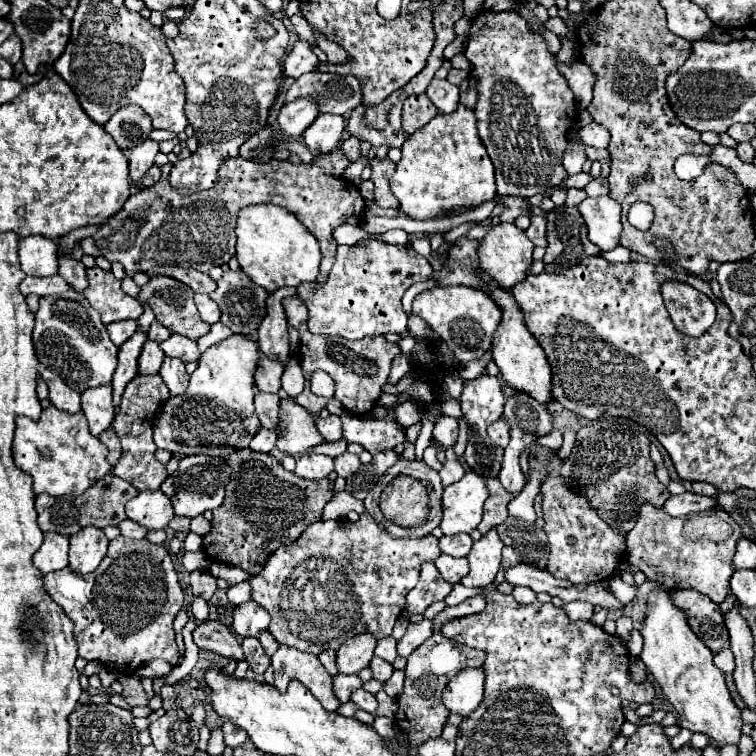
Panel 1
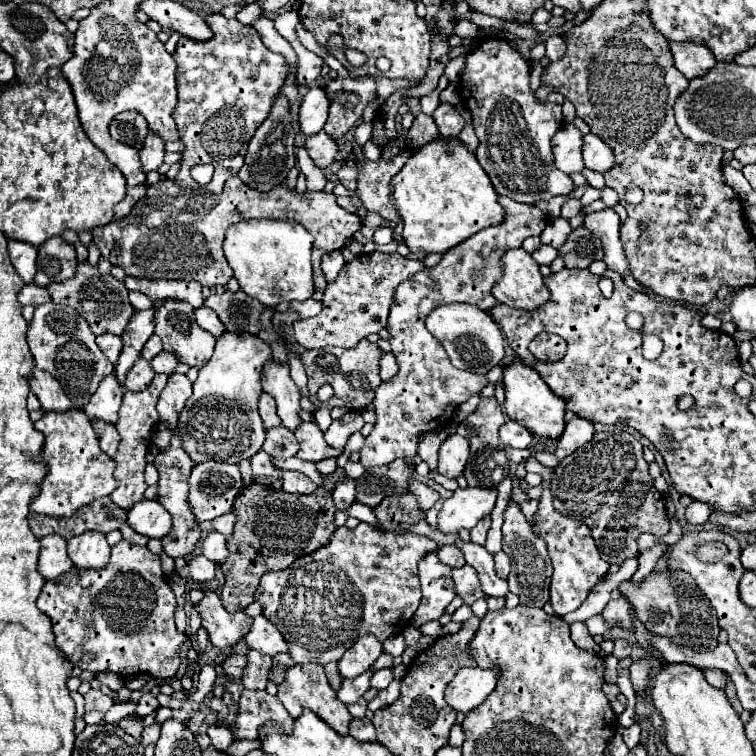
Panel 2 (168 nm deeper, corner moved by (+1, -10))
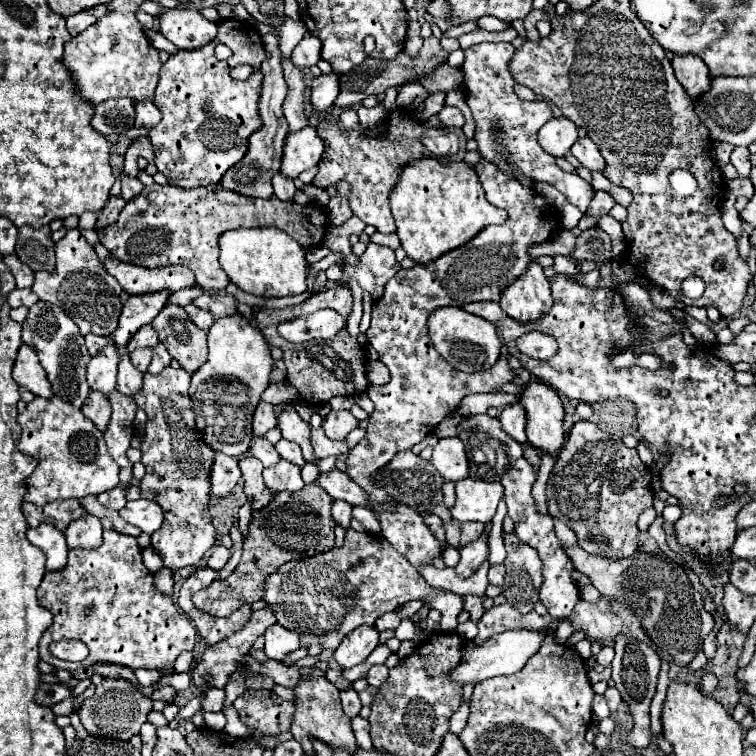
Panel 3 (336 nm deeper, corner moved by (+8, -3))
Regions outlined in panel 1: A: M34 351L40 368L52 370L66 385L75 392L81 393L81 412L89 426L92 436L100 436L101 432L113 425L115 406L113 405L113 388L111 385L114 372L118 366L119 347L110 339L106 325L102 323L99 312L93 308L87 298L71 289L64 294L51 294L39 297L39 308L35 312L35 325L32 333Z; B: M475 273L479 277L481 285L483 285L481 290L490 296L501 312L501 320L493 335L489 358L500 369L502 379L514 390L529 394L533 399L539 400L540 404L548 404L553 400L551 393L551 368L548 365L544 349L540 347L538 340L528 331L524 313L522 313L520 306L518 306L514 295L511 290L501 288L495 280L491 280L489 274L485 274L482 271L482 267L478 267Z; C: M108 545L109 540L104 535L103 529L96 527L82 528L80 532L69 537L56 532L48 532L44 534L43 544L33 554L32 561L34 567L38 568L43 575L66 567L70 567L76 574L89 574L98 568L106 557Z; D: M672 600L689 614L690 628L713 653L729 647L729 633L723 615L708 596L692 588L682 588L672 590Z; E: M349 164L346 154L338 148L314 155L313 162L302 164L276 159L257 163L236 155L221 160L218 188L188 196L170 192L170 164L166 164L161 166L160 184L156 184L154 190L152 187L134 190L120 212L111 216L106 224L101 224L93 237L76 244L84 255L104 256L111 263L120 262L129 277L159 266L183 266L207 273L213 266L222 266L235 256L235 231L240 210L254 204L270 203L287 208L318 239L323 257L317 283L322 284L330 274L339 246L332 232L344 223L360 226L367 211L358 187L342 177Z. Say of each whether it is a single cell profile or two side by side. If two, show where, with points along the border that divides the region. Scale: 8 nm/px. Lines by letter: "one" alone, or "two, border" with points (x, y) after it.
A: two, border (110, 384), (105, 383), (101, 386), (88, 387), (81, 393)
B: one
C: two, border (69, 537), (68, 552), (69, 566)
D: one
E: one

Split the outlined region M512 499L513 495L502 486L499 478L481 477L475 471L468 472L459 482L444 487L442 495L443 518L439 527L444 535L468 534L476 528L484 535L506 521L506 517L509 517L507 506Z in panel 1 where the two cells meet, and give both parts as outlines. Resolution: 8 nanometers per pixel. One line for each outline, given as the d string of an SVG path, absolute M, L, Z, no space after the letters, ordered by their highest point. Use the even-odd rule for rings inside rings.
M475 471L465 474L459 482L444 487L443 518L439 527L444 535L470 533L478 527L489 493L484 479Z
M483 476L483 479L489 496L483 507L482 520L477 527L482 535L506 521L506 517L509 517L507 506L513 499L513 495L502 486L499 478Z

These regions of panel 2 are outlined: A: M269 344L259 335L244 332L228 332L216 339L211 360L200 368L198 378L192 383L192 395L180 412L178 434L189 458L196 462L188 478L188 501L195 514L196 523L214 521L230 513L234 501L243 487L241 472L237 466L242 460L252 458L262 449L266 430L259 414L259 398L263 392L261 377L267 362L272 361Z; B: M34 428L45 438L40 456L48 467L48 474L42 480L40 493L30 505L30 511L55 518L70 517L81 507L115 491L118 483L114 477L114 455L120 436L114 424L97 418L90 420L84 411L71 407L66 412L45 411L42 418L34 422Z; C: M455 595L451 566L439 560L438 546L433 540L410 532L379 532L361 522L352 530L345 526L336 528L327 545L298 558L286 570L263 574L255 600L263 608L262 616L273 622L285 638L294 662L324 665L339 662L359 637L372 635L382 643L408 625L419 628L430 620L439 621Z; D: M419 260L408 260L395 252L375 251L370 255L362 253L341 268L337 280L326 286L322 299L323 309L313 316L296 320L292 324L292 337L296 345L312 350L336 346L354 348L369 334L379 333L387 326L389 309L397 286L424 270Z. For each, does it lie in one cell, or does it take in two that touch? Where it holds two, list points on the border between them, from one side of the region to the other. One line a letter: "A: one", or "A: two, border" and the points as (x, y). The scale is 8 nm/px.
A: two, border (196, 464), (213, 459), (236, 465)
B: two, border (93, 420), (91, 425), (98, 435), (99, 446), (113, 457)
C: two, border (437, 551), (431, 550), (418, 562), (417, 574), (421, 599), (409, 620), (410, 624)
D: one

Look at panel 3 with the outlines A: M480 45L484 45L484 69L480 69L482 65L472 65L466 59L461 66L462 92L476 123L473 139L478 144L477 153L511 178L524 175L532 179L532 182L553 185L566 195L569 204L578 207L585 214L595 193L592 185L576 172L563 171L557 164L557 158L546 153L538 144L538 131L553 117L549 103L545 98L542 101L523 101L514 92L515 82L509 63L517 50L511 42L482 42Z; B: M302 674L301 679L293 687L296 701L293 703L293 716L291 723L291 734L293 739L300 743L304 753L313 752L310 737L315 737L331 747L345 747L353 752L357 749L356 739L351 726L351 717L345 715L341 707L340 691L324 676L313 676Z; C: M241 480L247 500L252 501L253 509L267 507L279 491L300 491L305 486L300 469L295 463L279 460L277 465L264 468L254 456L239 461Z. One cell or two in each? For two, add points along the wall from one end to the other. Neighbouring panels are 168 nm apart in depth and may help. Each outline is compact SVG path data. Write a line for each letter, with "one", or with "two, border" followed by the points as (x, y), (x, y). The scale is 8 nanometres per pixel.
A: one
B: one
C: two, border (265, 468), (262, 471), (263, 483), (274, 492)

